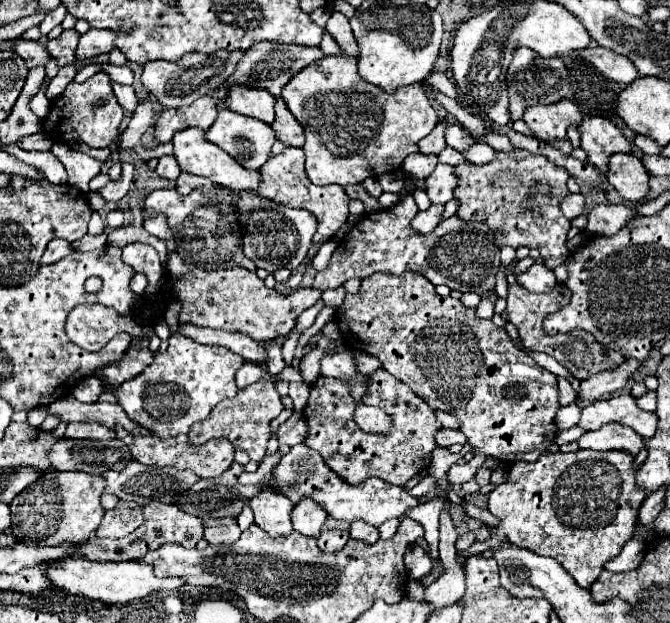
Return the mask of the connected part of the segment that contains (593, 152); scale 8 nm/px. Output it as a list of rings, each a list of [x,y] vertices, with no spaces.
[[[585,117],[579,125],[581,147],[587,153],[587,161],[599,167],[601,173],[607,171],[607,159],[613,153],[631,153],[631,143],[627,137],[605,117]]]

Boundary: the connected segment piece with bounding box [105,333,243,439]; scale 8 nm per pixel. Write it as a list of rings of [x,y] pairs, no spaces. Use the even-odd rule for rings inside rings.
[[[179,333],[169,337],[169,349],[155,353],[155,361],[137,377],[121,383],[115,389],[105,387],[117,397],[131,421],[151,427],[157,437],[173,437],[187,433],[197,421],[203,421],[211,409],[237,393],[235,373],[243,365],[243,357],[227,351],[225,347],[211,347],[191,341]]]

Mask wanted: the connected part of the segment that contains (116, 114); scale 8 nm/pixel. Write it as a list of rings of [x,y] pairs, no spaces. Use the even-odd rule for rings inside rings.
[[[99,71],[85,83],[71,81],[65,87],[65,91],[51,101],[51,109],[47,117],[41,121],[41,131],[55,143],[85,143],[93,149],[103,149],[117,139],[121,121],[123,109],[113,93],[113,83],[105,71]]]

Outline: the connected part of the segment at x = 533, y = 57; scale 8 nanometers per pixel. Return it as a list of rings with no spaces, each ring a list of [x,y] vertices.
[[[515,49],[511,65],[507,69],[507,89],[511,99],[511,119],[521,119],[521,113],[529,105],[549,105],[565,99],[571,91],[571,79],[569,69],[565,67],[561,57],[549,57],[543,59],[531,49]]]

